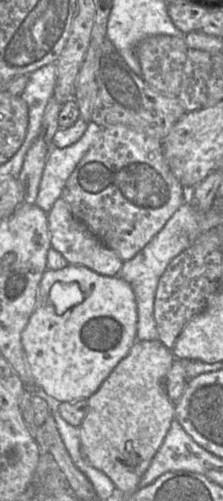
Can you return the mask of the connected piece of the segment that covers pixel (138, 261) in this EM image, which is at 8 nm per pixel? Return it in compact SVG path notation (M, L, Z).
M186 201L167 221L163 229L133 258L124 261L119 276L133 289L137 305L137 340L156 340L158 332L154 318L154 300L158 281L170 261L195 243L199 236L200 212Z

